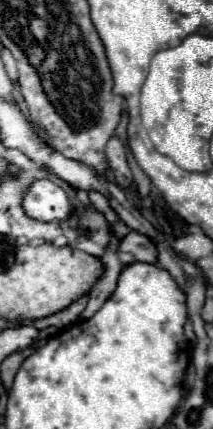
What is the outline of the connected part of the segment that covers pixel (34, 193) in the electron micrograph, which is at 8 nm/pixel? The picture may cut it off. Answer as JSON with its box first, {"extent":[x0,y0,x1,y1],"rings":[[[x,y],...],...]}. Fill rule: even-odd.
{"extent":[23,180,73,222],"rings":[[[35,180],[23,194],[23,210],[27,216],[45,222],[63,222],[73,212],[73,200],[51,180]]]}

